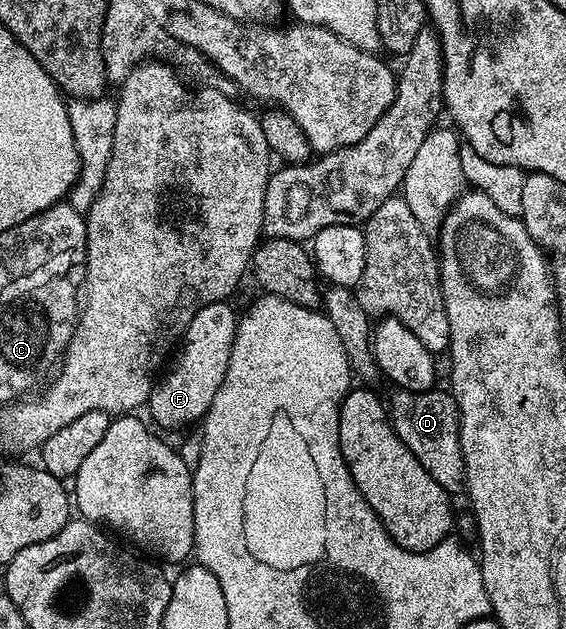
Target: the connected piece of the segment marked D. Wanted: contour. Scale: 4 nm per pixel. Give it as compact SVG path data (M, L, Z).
M433 387L419 393L393 388L392 398L387 398L386 408L398 439L410 447L414 459L439 483L449 495L465 488L464 456L460 446L460 412L451 392Z

